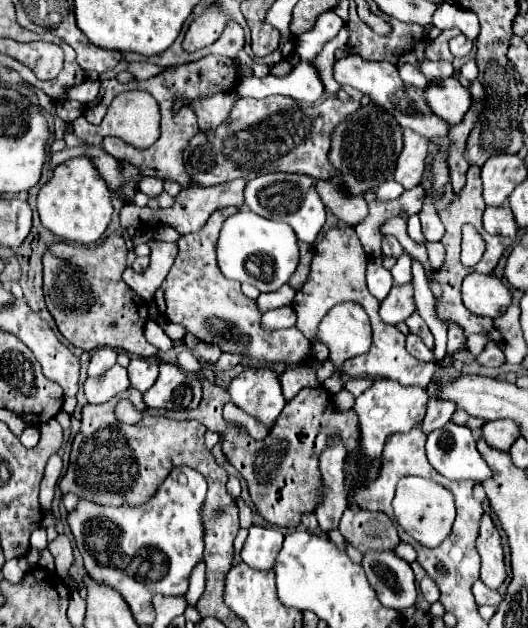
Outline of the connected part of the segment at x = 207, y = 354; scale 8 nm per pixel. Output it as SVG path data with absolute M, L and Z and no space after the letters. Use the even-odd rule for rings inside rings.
M186 335L186 337L184 337L184 343L188 345L188 349L190 349L196 357L200 357L200 359L204 359L204 361L208 361L208 363L216 363L218 357L222 355L220 347L210 345L210 343L204 343L204 341L196 339L194 335Z

